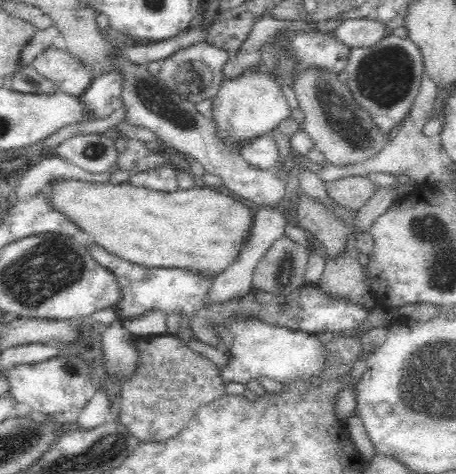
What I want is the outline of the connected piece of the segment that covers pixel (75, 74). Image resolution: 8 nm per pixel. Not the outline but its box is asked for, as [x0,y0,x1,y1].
[32,46,94,96]

